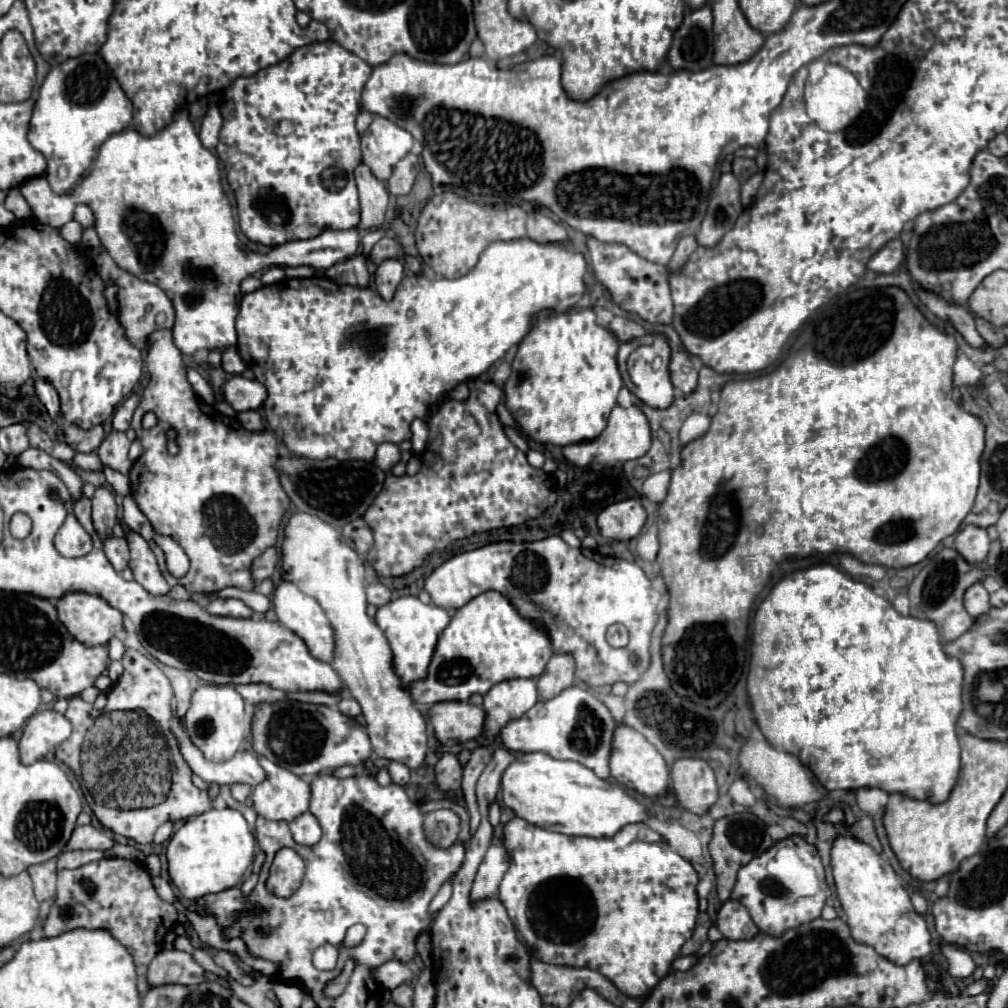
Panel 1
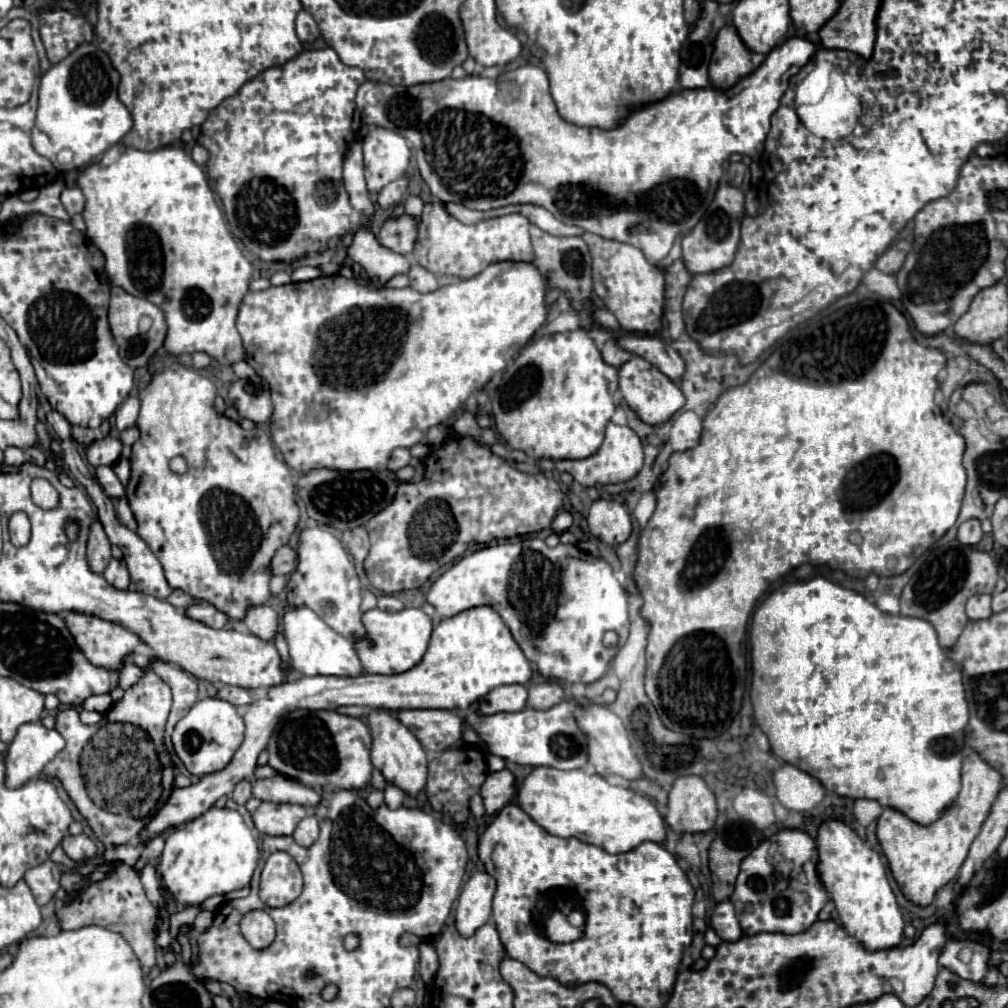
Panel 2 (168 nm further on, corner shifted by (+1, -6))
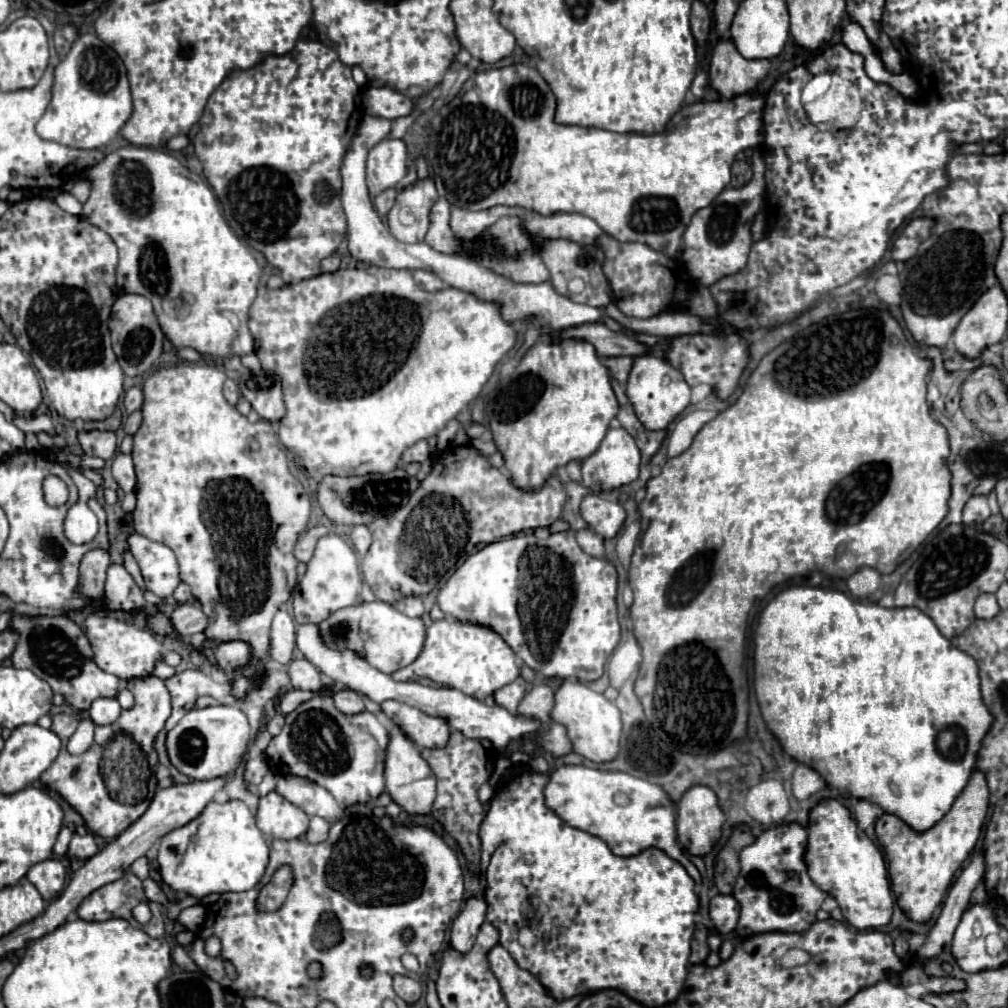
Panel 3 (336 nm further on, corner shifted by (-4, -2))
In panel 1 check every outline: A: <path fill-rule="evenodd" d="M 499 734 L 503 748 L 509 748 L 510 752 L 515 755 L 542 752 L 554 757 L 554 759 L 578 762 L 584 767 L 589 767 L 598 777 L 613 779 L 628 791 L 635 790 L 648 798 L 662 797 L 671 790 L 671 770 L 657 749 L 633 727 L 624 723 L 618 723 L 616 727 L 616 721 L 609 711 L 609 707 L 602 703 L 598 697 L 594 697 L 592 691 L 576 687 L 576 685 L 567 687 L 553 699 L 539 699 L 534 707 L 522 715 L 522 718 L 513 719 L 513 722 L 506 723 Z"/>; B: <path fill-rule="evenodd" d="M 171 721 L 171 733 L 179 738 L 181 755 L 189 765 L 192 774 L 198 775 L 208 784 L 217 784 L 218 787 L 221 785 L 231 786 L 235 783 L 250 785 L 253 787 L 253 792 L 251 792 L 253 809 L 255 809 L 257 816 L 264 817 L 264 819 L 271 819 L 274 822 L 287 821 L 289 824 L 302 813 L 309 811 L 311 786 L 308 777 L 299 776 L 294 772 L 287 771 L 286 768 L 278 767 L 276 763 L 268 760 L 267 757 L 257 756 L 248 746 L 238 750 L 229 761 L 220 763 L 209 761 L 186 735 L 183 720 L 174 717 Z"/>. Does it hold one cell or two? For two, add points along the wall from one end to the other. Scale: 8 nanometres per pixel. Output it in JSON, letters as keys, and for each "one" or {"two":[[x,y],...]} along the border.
{"A":{"two":[[617,727],[612,734],[612,745],[608,758],[609,775],[611,778]]},"B":{"two":[[259,756],[257,761],[265,773],[265,778],[253,788]]}}

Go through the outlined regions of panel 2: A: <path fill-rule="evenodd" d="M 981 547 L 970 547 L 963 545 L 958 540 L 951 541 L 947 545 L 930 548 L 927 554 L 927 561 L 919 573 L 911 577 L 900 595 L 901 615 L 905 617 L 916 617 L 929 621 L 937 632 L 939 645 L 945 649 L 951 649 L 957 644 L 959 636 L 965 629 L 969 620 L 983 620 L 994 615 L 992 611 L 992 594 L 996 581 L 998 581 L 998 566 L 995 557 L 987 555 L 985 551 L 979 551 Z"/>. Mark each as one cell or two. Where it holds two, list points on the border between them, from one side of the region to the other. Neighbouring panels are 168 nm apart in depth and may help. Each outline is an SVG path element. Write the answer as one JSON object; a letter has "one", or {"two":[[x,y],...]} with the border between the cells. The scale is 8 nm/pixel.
{"A":{"two":[[991,594],[976,593],[965,602],[965,614],[969,619]]}}

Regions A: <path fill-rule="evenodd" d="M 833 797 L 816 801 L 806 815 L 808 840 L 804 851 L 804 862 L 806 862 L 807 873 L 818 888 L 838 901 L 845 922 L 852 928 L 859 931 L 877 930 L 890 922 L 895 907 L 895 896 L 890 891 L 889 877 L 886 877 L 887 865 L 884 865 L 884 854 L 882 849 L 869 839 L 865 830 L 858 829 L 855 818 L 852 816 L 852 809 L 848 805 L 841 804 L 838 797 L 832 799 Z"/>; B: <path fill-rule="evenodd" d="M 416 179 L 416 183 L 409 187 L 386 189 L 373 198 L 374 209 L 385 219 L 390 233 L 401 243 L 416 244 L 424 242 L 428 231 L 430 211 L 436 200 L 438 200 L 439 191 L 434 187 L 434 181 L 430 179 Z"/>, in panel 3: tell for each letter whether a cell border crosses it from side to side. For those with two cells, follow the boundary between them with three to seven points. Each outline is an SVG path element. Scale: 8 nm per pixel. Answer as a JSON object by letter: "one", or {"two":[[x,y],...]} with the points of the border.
{"A":"one","B":{"two":[[398,188],[397,195],[385,219]]}}

